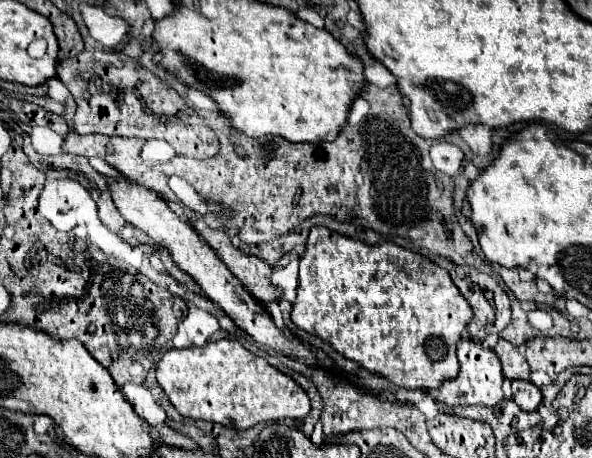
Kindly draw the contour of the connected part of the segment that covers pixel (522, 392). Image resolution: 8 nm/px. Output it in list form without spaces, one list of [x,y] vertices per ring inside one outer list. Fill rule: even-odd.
[[[516,379],[512,381],[512,391],[514,391],[514,401],[522,411],[536,411],[538,405],[542,403],[542,393],[532,381],[522,381]]]

